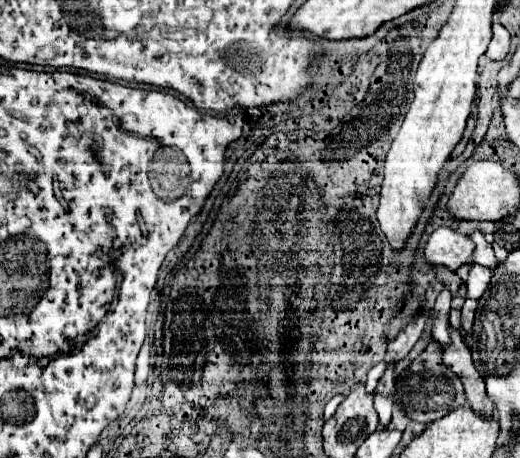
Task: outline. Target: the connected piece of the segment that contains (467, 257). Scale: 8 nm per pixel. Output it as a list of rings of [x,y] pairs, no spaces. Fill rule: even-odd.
[[[439,227],[431,233],[425,257],[433,265],[445,265],[451,271],[457,271],[461,265],[473,265],[473,249],[475,243],[449,227]]]

